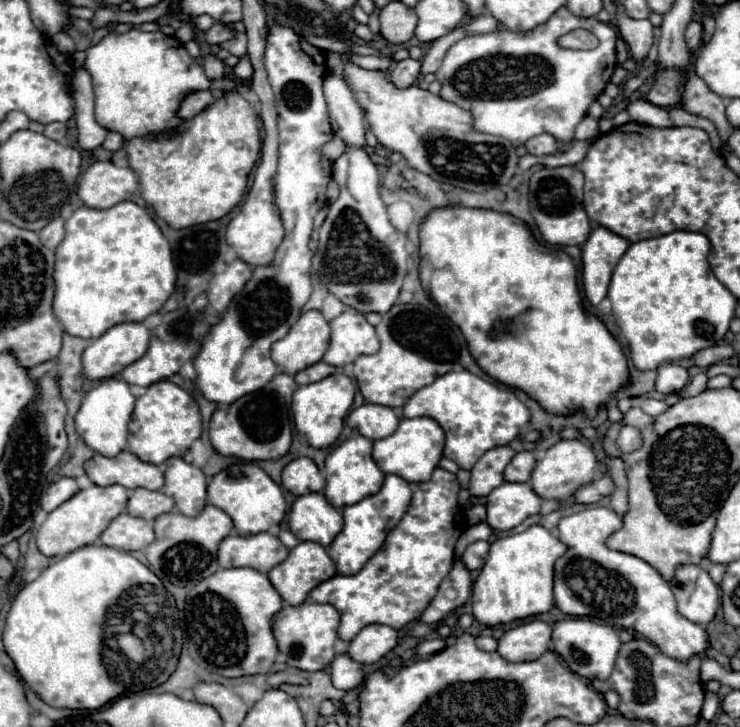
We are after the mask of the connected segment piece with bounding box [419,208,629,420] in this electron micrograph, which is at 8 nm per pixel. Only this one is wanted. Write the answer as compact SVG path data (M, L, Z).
M435 208L435 212L431 212L427 216L427 220L421 226L419 232L421 238L421 284L425 290L429 290L429 296L439 304L439 308L443 310L443 314L461 328L463 338L467 340L469 352L471 356L477 360L477 364L481 366L481 370L485 374L489 374L491 378L511 386L511 388L519 388L525 394L529 394L533 400L537 400L541 404L541 408L549 414L559 414L559 416L571 416L577 410L583 410L585 416L589 420L593 420L599 412L601 406L607 404L607 400L617 394L619 390L623 390L629 384L629 368L627 368L627 360L623 356L621 344L611 336L611 332L605 328L605 324L591 314L589 310L585 310L579 288L577 288L577 270L573 260L563 252L563 250L551 250L543 244L539 244L533 234L527 230L527 226L523 222L515 222L511 214L501 214L501 212L493 212L493 210L473 210L473 208Z

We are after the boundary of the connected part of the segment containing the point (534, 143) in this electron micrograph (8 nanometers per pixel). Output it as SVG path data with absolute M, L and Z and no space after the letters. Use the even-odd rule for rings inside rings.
M539 134L531 140L527 140L525 148L527 148L527 154L545 156L545 154L555 154L557 152L557 142L551 134Z

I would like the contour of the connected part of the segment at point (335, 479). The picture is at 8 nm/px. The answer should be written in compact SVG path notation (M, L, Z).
M355 434L353 438L341 442L325 460L325 478L327 478L327 470L329 470L329 494L327 494L327 486L323 490L323 496L329 496L329 504L335 508L345 508L347 504L357 504L359 500L373 496L375 492L379 492L385 474L377 468L375 460L371 458L371 450L373 450L373 442Z

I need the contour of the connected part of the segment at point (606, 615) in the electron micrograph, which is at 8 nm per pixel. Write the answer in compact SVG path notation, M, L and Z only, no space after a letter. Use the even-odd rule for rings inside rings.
M603 506L587 508L583 512L577 512L573 516L559 520L559 526L557 526L559 540L567 546L567 552L555 562L555 602L557 602L557 608L567 616L587 616L595 622L611 624L615 628L617 626L627 628L627 630L635 628L635 632L639 632L641 636L651 640L655 646L659 646L659 650L665 656L671 656L679 662L689 662L693 656L705 654L709 650L707 630L677 612L675 596L669 588L669 582L665 582L659 576L659 572L653 566L649 566L647 562L643 562L641 558L631 556L631 554L623 554L623 552L615 552L605 546L605 540L613 532L617 532L621 526L623 526L623 518L615 510L603 508Z

